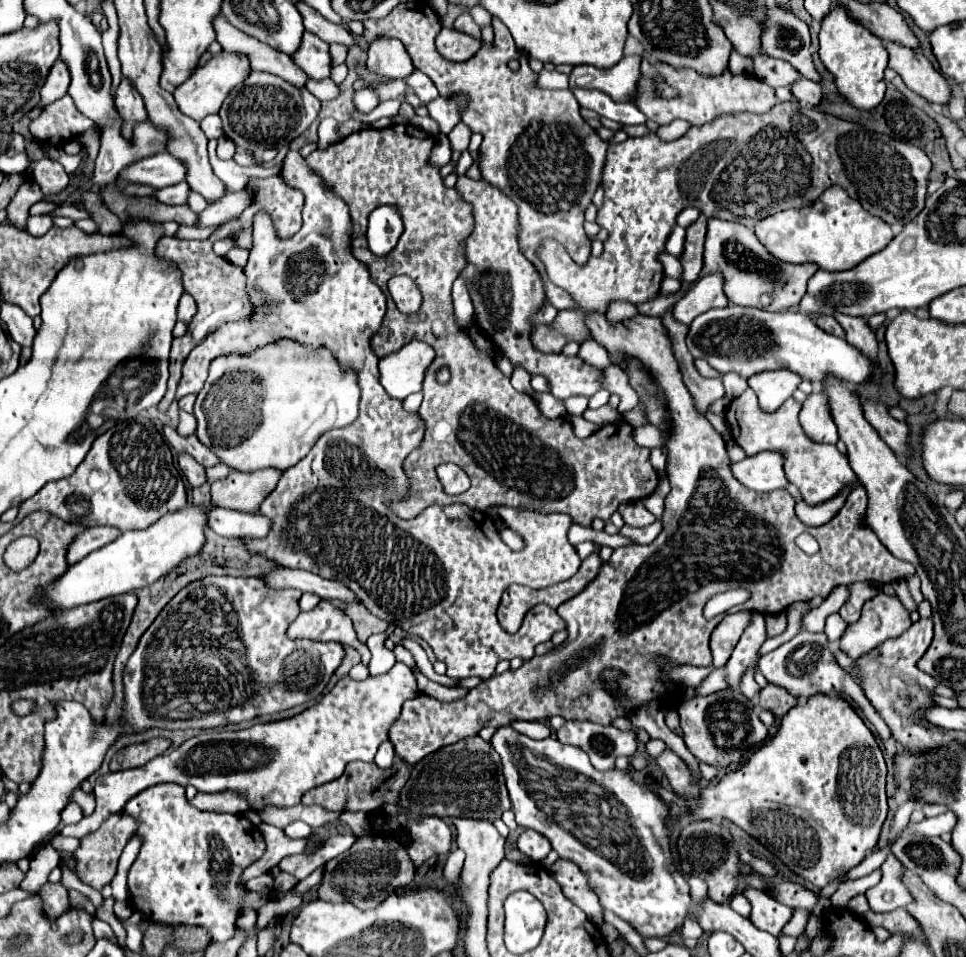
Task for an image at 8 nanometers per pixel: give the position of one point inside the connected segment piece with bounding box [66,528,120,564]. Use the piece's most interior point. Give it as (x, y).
(93, 538)

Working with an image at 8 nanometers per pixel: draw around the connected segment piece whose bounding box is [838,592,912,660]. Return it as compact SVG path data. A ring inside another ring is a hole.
M880 592L878 596L874 596L872 600L868 600L862 608L862 616L858 622L848 624L848 628L844 630L842 638L838 640L838 648L842 652L846 652L850 658L860 658L868 652L872 652L874 648L878 648L880 644L884 644L888 638L898 638L902 632L906 632L912 626L910 620L910 612L904 608L904 604L896 598L896 596L888 596L884 592Z

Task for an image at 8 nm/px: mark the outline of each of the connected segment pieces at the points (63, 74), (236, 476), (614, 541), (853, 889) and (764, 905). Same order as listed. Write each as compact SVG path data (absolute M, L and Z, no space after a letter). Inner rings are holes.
M56 60L56 64L50 70L50 76L46 78L46 84L42 86L40 106L46 108L48 104L52 104L52 102L60 100L62 96L66 96L68 84L70 84L70 74L66 72L66 64L62 64L60 60Z
M270 468L262 472L230 472L228 478L210 486L210 502L216 508L230 508L240 512L256 512L260 502L274 490L282 472Z
M573 524L570 527L567 536L569 542L574 546L584 541L590 541L616 549L633 543L630 539L618 534L608 535L604 531L592 530L592 528L585 528L578 524Z
M877 869L863 878L840 884L837 891L830 898L832 906L845 909L852 897L865 893L866 890L878 884L881 877L882 872L880 869Z
M744 888L742 894L748 898L748 902L752 904L752 914L750 914L750 922L756 928L762 928L774 936L778 936L782 932L782 928L786 926L786 922L792 918L794 908L778 904L776 900L772 900L770 896L766 896L760 890L754 888Z

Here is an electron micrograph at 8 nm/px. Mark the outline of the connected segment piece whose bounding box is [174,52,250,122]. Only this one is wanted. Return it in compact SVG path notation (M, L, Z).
M222 52L220 56L212 58L202 68L196 68L194 74L174 92L174 98L178 102L180 112L198 120L198 122L208 114L218 114L228 92L234 86L238 86L248 74L250 74L250 64L246 64L246 60L242 60L242 56L230 56L228 52Z

